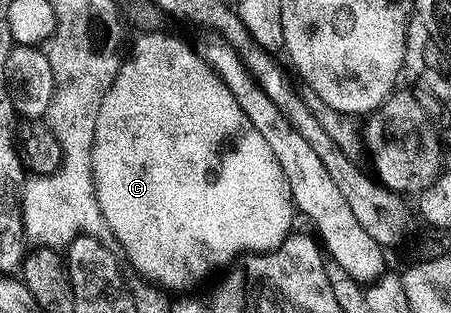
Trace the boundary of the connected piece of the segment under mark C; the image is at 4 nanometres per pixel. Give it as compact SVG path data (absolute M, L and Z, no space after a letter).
M162 30L138 35L129 60L120 61L107 94L103 94L103 106L99 106L99 118L95 118L93 189L99 202L99 210L111 230L116 247L125 251L125 256L133 267L132 271L166 293L185 294L188 293L185 292L188 288L203 283L216 268L228 269L234 261L246 254L264 254L278 248L294 231L295 209L289 180L283 174L283 166L279 166L279 158L275 158L271 146L267 146L267 138L263 138L263 134L255 130L251 118L243 114L239 102L235 102L235 94L227 90L227 86L217 77L204 55L196 52L196 56L179 37L168 36L167 33L168 31Z

